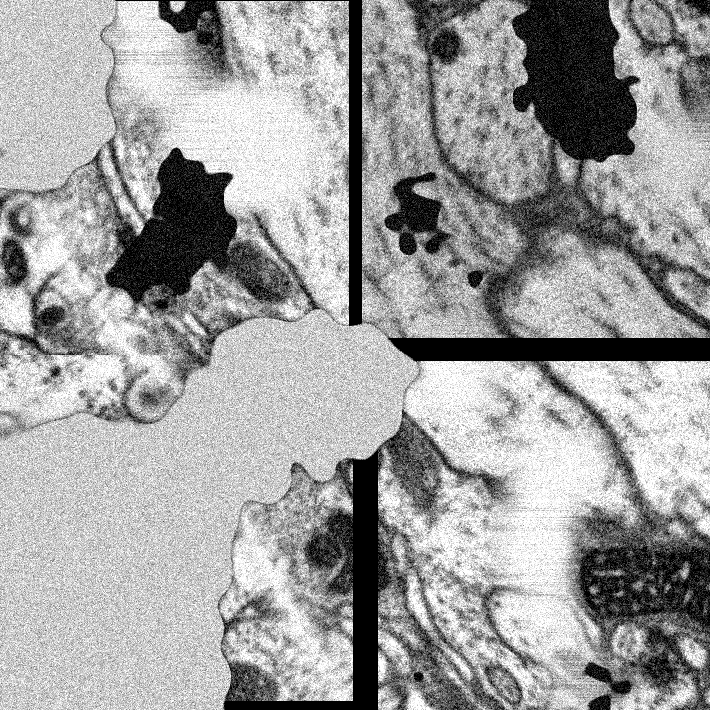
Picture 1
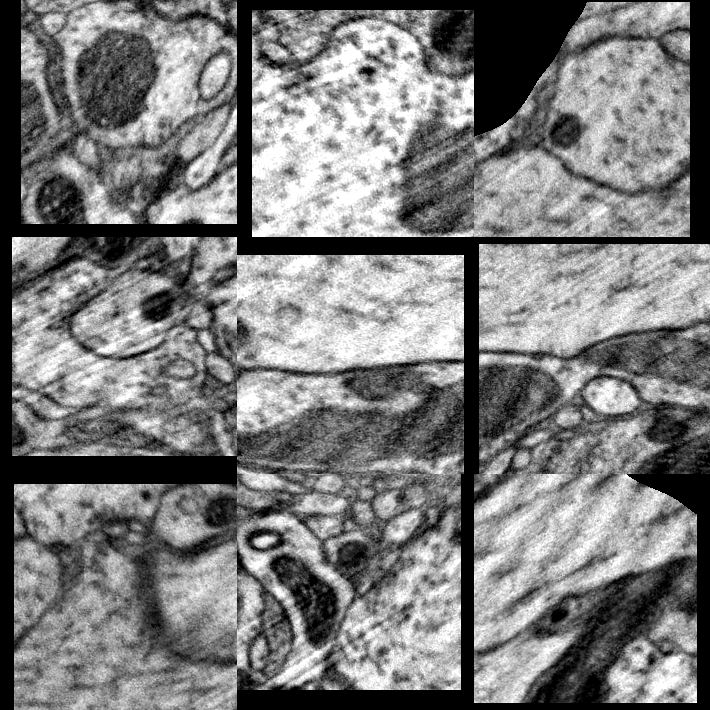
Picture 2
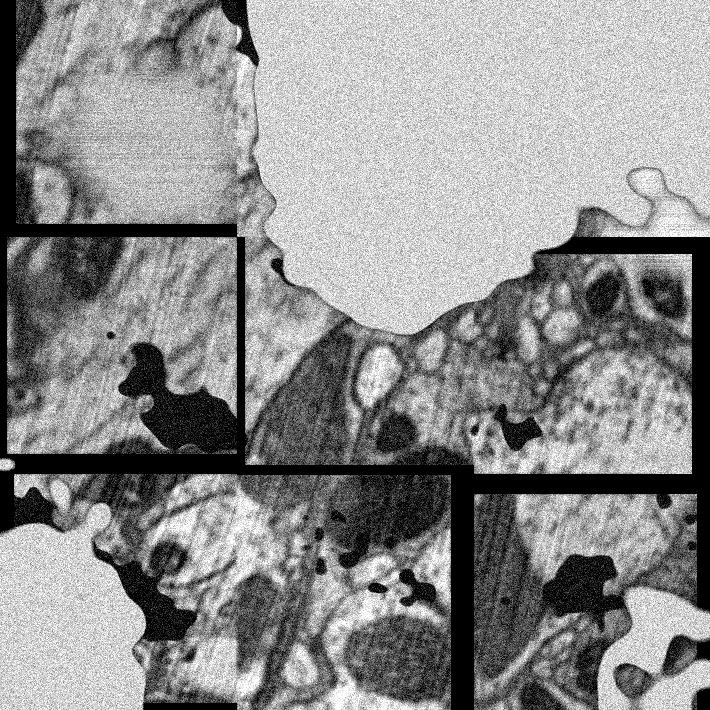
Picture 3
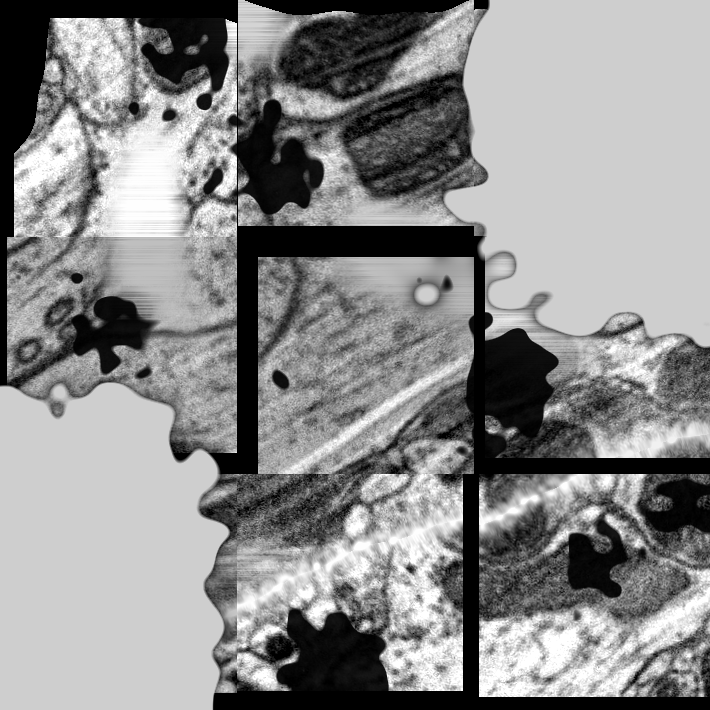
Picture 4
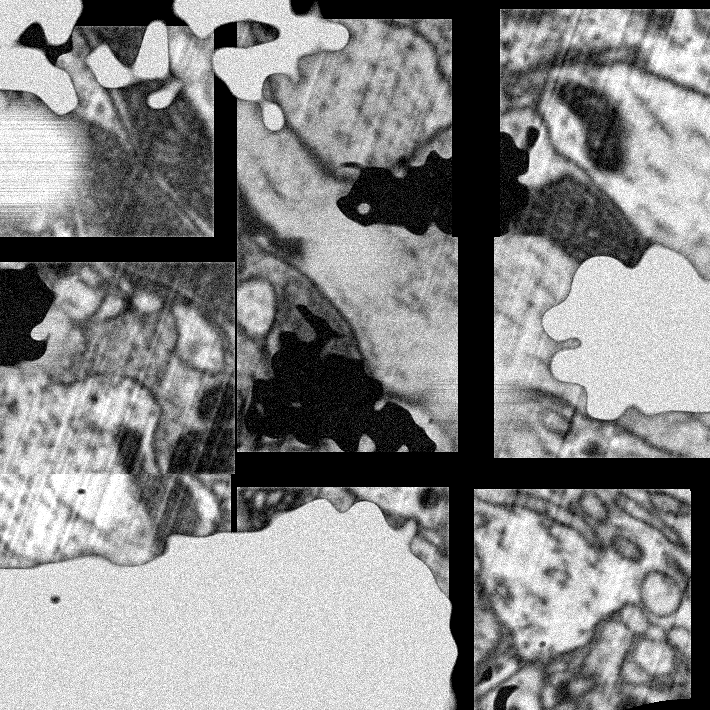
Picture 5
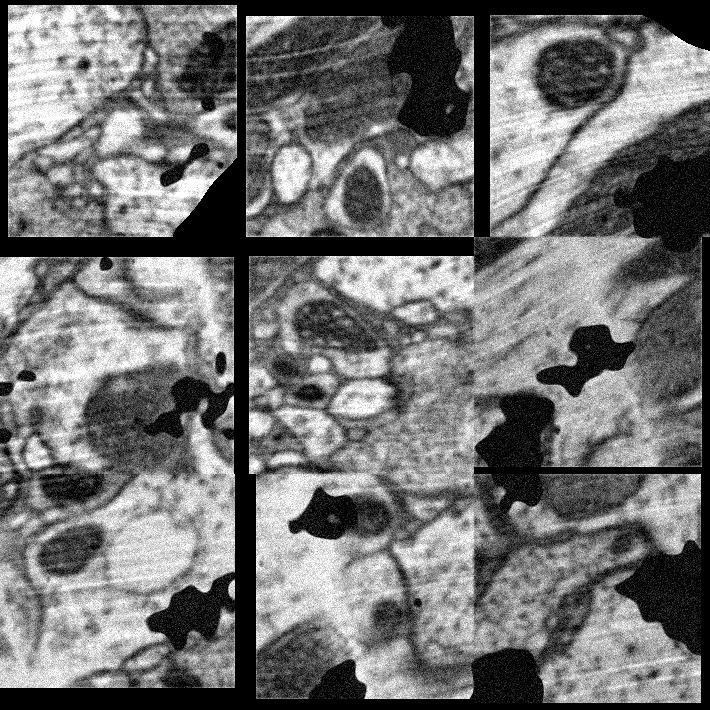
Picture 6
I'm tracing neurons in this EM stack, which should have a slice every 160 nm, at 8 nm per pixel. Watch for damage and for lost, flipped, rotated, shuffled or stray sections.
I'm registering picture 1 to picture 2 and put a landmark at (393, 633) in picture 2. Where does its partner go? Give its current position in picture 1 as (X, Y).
(28, 392)

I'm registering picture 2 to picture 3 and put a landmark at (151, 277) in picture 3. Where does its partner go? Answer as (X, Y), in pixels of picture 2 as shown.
(198, 667)

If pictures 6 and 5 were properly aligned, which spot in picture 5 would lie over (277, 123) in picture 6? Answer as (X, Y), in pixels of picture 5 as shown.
(282, 274)

